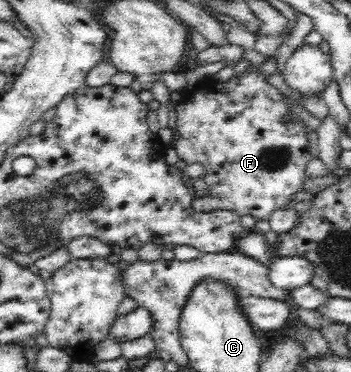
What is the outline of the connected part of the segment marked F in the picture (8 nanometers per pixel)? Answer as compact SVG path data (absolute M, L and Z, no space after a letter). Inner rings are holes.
M250 63L244 72L233 73L227 81L212 78L201 81L175 104L174 111L180 135L174 148L179 160L187 165L199 163L205 168L202 178L207 184L207 196L194 199L195 211L229 211L239 217L251 215L268 221L272 211L286 208L291 195L302 189L305 167L312 159L304 123L283 119L289 107L281 100L281 92L255 71L254 64Z

